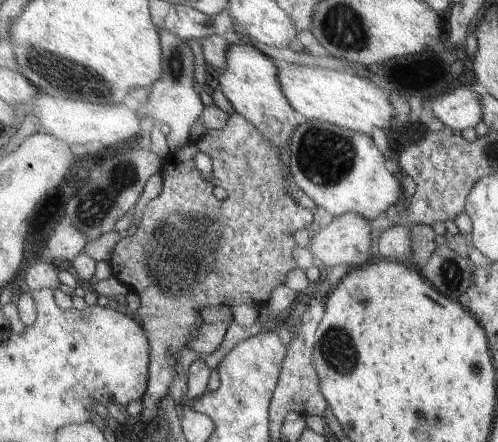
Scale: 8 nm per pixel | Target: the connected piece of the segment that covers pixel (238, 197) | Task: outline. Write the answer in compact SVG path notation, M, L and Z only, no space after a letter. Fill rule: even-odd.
M231 114L223 128L209 130L205 136L189 142L181 150L169 152L161 162L159 176L163 180L163 190L159 196L145 204L139 226L131 228L127 234L121 234L121 240L113 246L107 262L111 266L113 278L119 280L129 292L137 292L141 296L141 304L135 310L135 316L151 340L147 394L141 398L139 416L143 424L163 418L159 402L169 394L169 386L179 370L179 350L183 346L189 348L187 342L199 334L199 326L203 322L197 310L217 304L231 308L247 304L259 312L271 290L283 284L287 274L297 268L293 260L295 242L291 234L303 228L313 230L317 222L309 208L299 206L295 198L285 192L285 168L277 150L267 140L263 140L261 132L241 114ZM197 152L203 152L213 160L213 174L209 178L203 178L191 160ZM215 186L221 186L227 192L223 200L215 200Z

